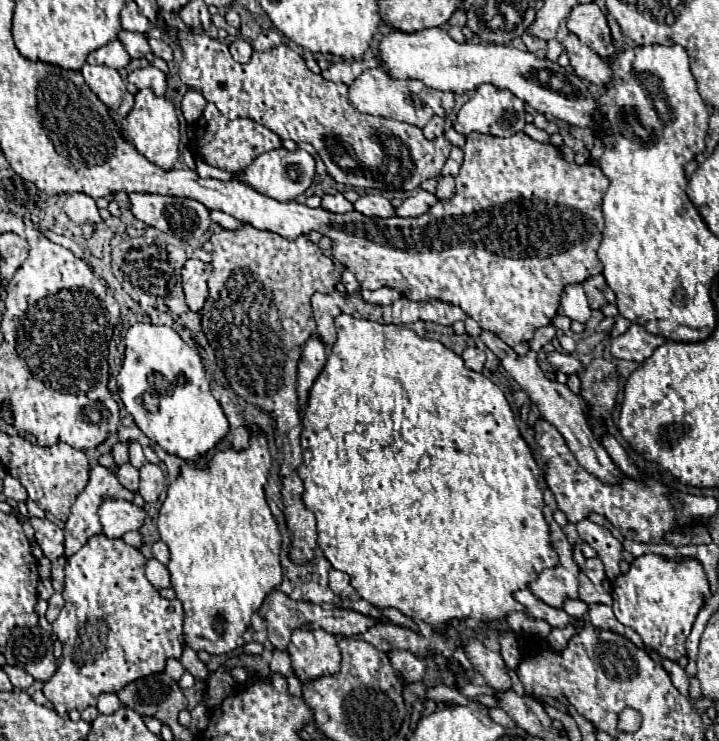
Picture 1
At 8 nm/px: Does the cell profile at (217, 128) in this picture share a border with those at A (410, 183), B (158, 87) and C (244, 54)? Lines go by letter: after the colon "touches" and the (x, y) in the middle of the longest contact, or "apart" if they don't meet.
A: touches (244, 117)
B: apart
C: apart

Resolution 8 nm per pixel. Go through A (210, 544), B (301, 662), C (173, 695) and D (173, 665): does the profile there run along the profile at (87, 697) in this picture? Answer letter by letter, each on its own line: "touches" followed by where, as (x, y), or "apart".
A: touches (182, 619)
B: apart
C: touches (139, 678)
D: touches (167, 659)

